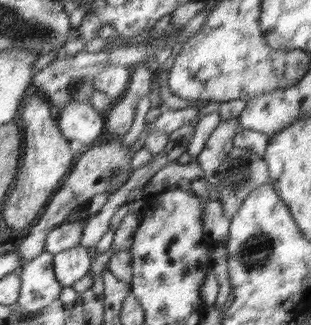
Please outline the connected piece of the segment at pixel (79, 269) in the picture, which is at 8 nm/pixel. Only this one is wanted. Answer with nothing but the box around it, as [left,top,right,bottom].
[53,244,93,287]

